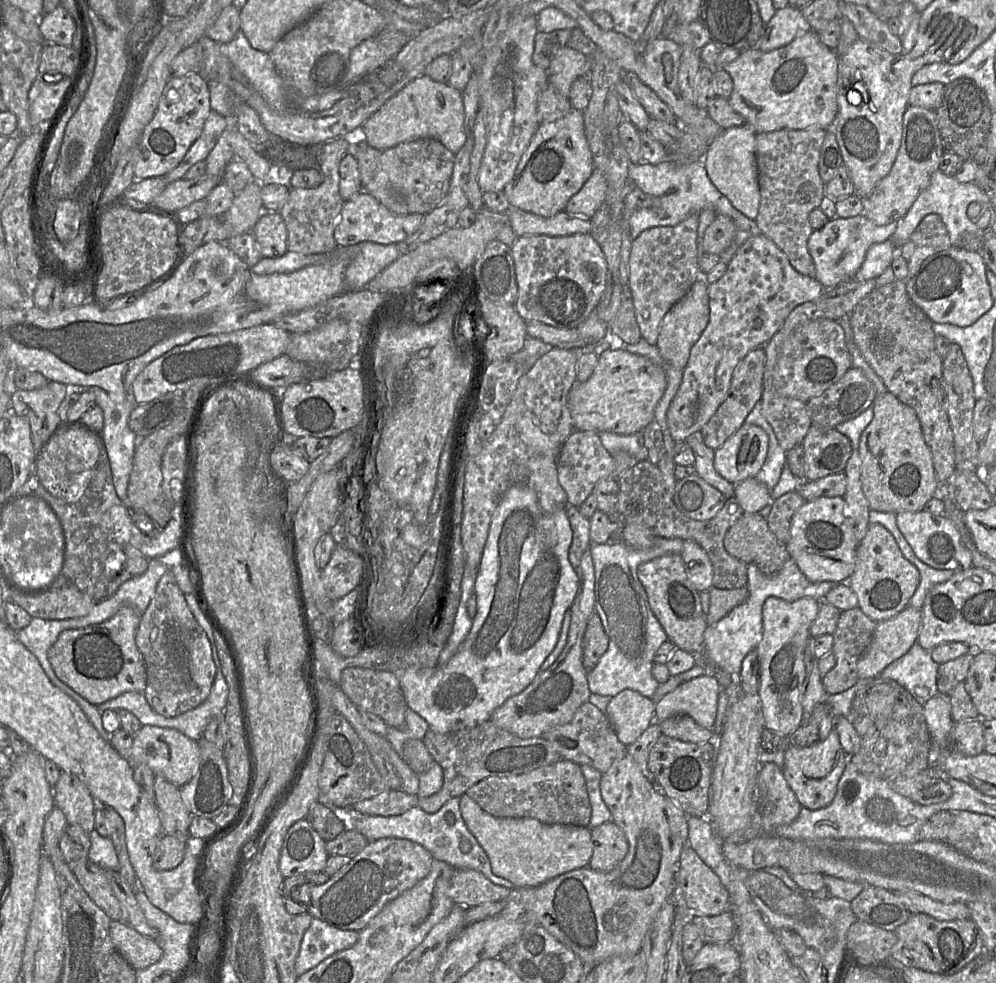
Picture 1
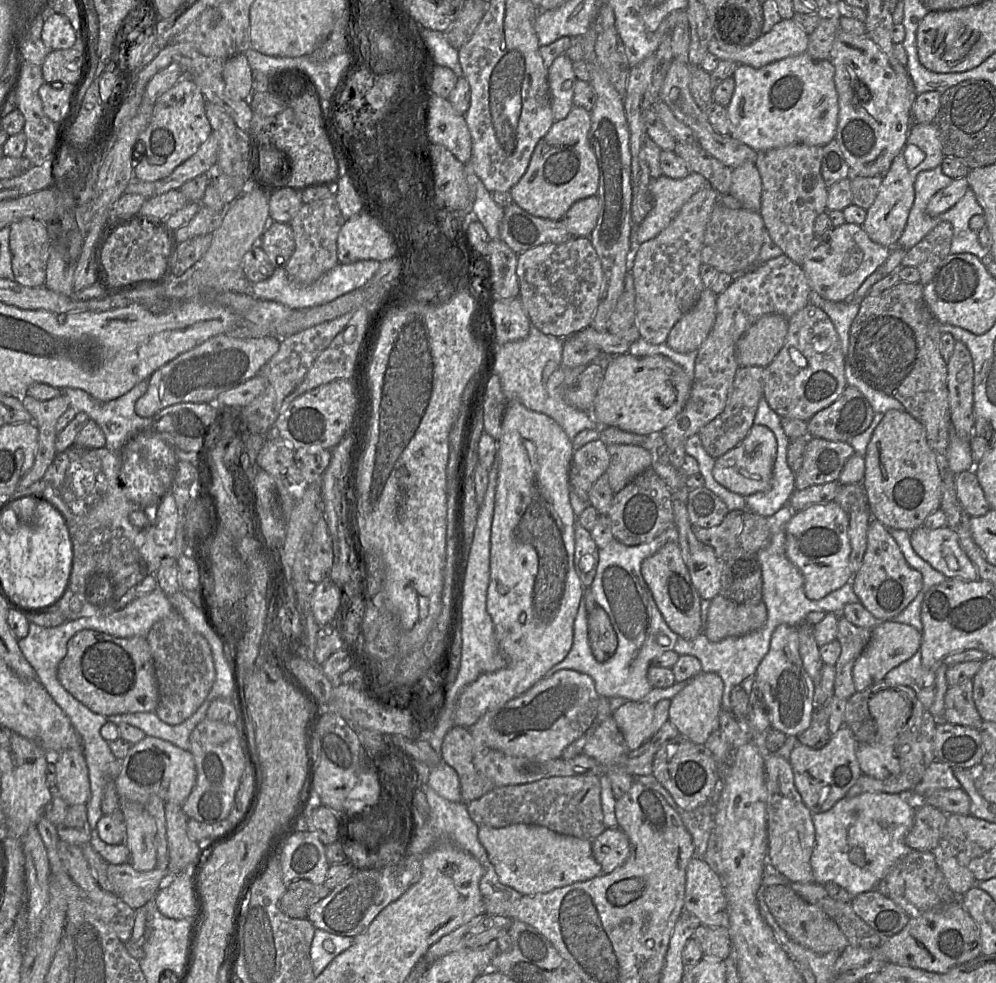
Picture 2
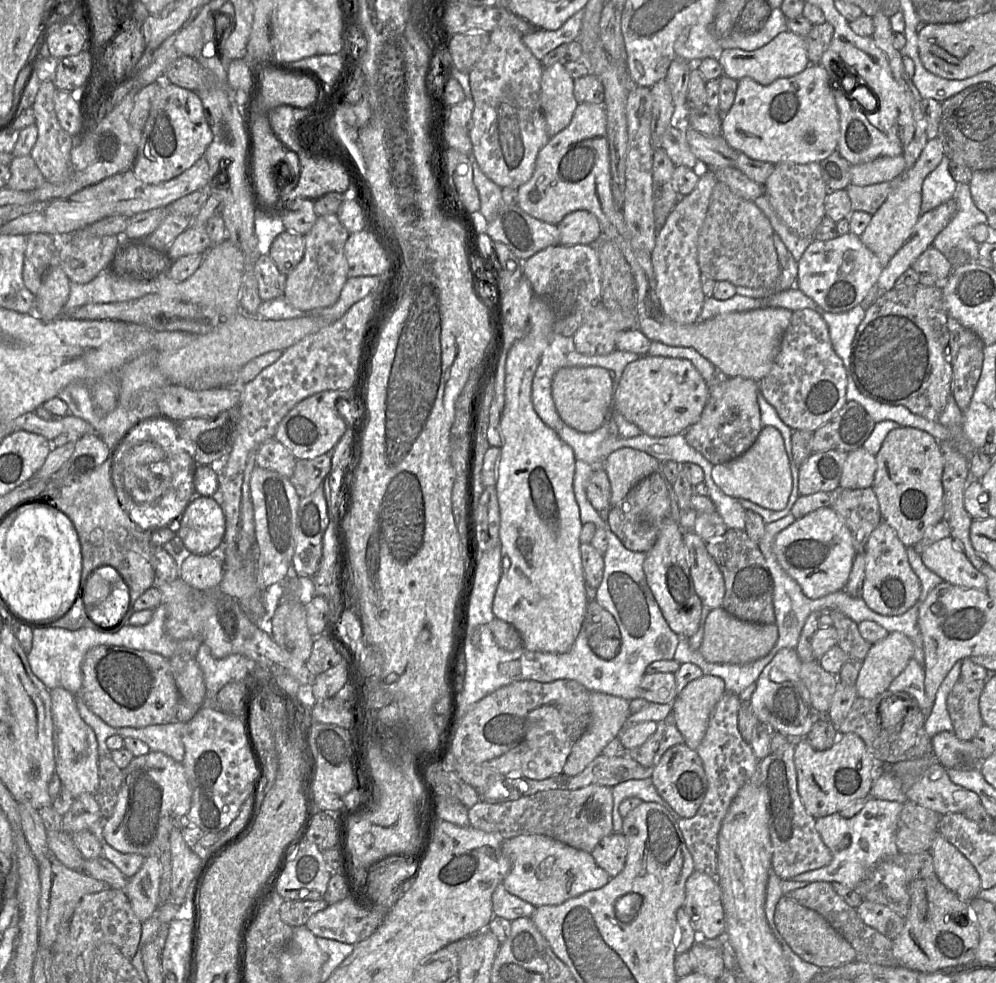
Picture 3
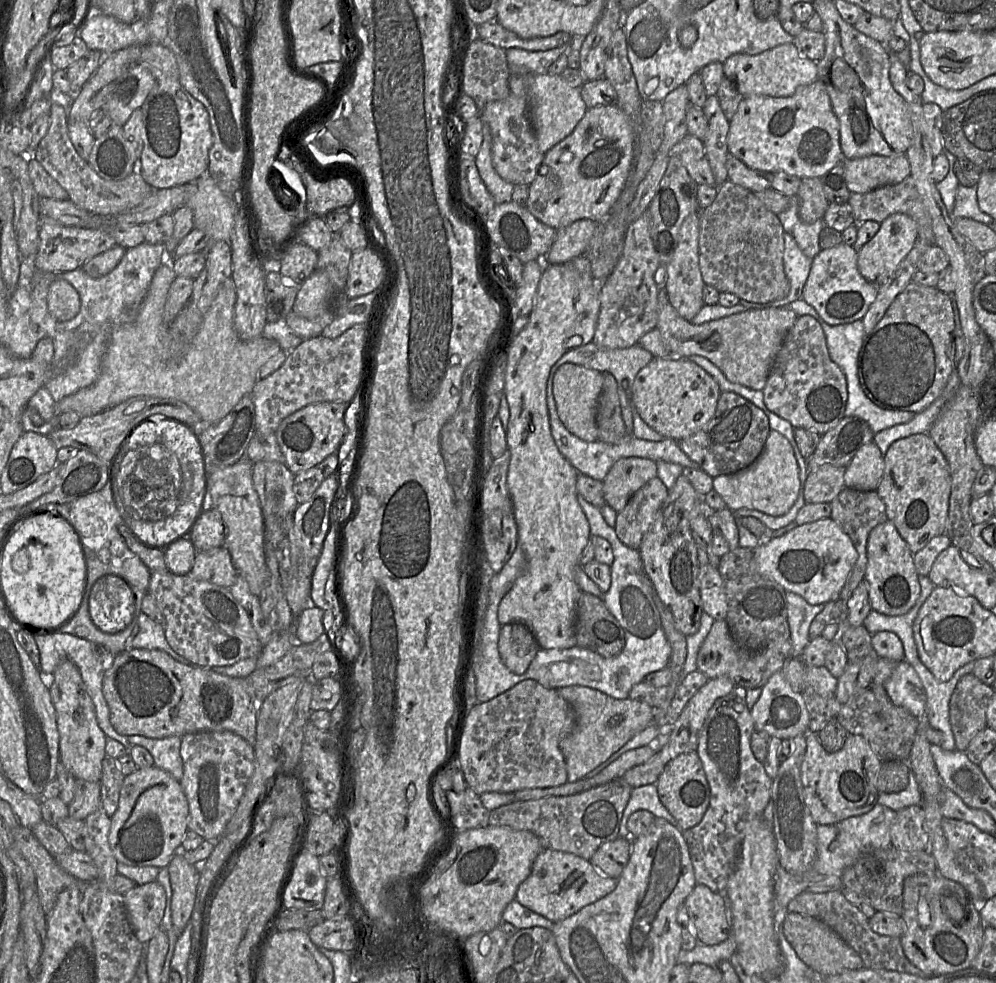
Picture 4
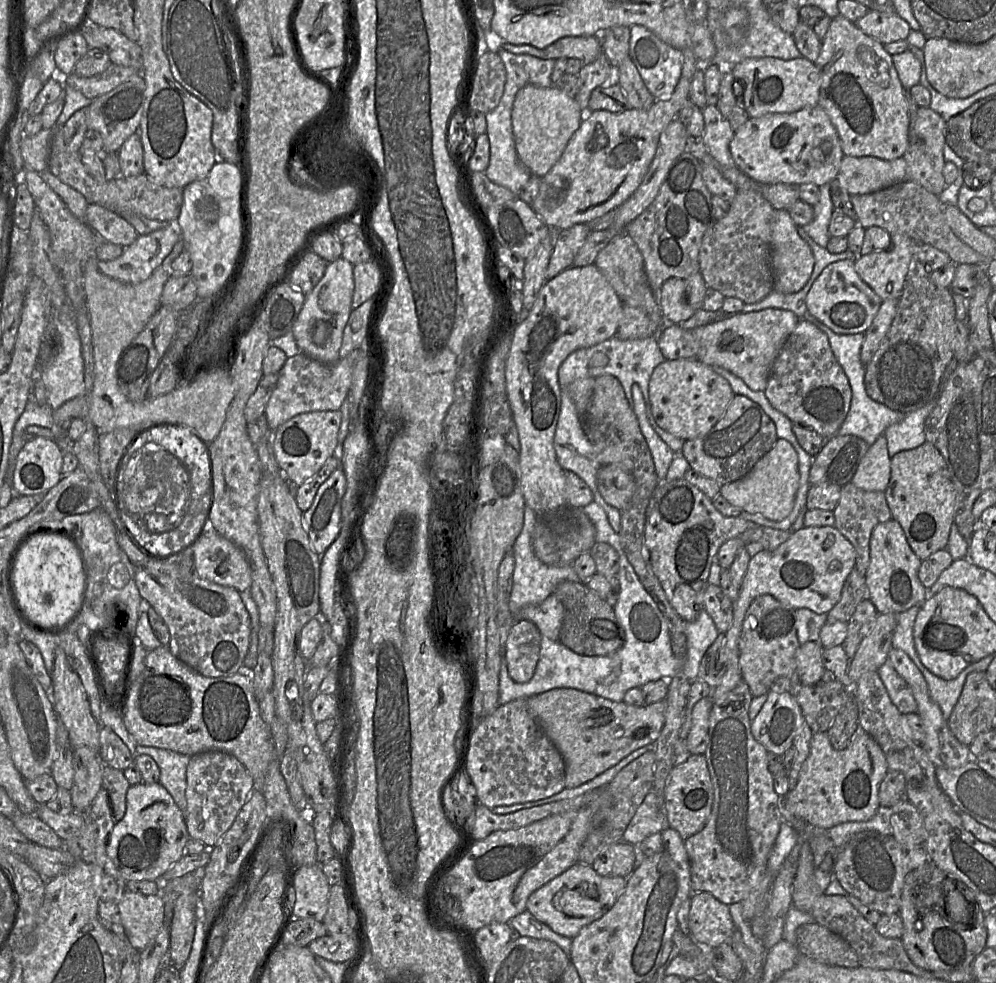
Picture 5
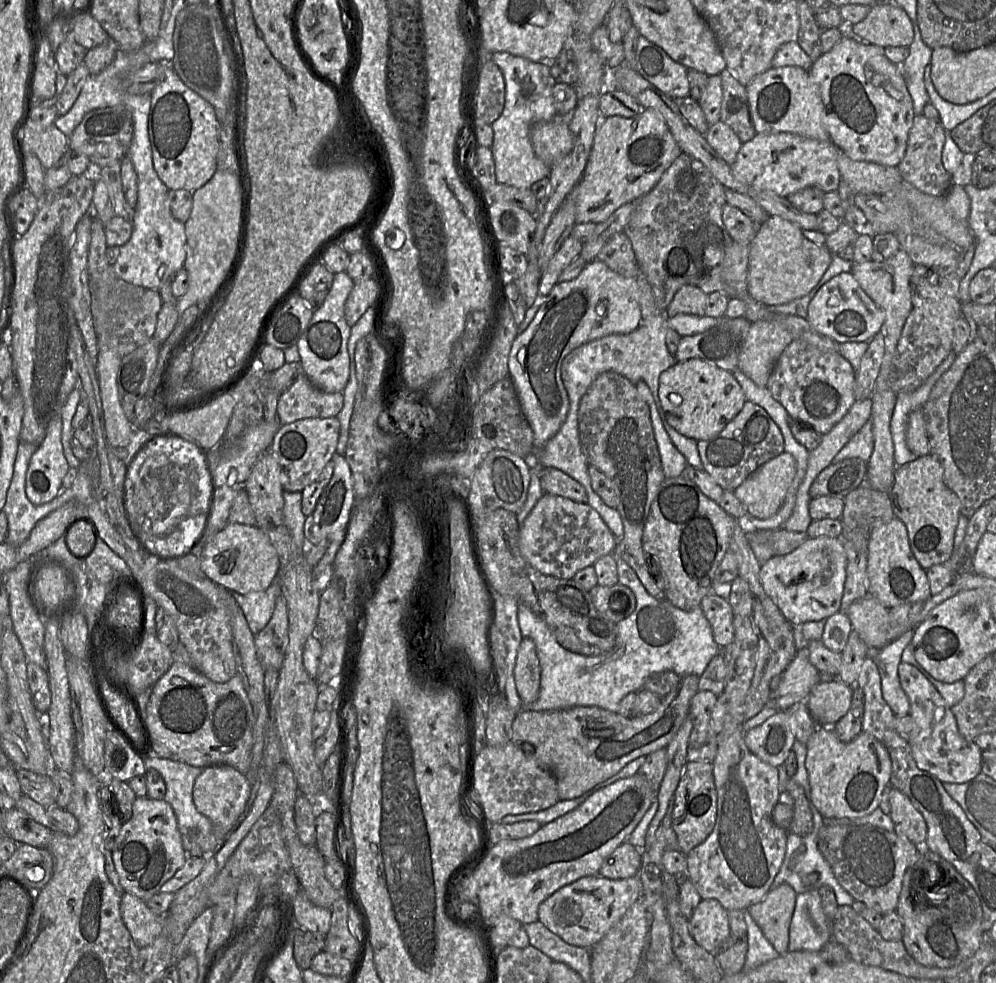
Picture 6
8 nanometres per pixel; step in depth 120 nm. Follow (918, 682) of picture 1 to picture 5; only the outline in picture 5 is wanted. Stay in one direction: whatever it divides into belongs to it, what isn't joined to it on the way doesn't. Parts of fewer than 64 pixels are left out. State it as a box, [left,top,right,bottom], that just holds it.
[877,659,917,714]

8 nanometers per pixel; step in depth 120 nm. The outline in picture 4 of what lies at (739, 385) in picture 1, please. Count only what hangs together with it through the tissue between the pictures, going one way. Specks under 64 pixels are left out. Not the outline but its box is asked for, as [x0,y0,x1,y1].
[679,392,771,478]

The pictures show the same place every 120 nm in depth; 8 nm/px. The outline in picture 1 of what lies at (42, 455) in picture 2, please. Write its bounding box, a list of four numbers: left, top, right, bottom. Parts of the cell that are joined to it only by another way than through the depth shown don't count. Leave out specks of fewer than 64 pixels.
[11,381,67,457]

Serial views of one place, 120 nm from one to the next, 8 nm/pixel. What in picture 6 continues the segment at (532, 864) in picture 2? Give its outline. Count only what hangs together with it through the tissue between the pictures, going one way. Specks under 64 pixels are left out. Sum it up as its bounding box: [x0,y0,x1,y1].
[538,874,642,949]

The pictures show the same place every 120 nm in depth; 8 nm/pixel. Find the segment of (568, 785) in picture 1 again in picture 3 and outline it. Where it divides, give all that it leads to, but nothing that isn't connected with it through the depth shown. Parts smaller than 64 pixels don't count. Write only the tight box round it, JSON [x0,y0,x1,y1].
[468,784,613,853]

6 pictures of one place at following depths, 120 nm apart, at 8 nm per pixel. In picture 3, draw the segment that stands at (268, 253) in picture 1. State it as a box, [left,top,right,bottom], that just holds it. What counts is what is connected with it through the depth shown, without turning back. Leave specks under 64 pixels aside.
[268,230,304,276]

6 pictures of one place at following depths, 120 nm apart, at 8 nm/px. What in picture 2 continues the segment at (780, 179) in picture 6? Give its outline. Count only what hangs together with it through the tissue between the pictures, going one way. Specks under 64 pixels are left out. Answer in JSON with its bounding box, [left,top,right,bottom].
[727,52,839,152]

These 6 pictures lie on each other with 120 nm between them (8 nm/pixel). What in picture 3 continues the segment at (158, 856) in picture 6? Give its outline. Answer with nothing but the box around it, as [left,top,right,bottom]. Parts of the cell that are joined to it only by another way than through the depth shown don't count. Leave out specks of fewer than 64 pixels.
[103,752,192,856]

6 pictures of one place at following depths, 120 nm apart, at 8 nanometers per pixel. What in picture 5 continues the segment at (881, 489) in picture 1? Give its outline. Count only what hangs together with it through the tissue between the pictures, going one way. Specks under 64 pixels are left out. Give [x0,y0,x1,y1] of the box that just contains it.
[884,441,956,560]

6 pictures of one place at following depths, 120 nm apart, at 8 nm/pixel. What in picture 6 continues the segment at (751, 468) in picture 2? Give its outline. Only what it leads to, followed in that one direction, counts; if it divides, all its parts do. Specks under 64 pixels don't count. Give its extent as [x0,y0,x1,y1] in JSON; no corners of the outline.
[733,451,795,519]

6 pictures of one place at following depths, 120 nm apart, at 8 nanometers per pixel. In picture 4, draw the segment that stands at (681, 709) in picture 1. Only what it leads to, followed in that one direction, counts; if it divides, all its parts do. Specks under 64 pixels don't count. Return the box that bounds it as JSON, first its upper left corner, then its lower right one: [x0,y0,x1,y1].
[686,677,736,732]

